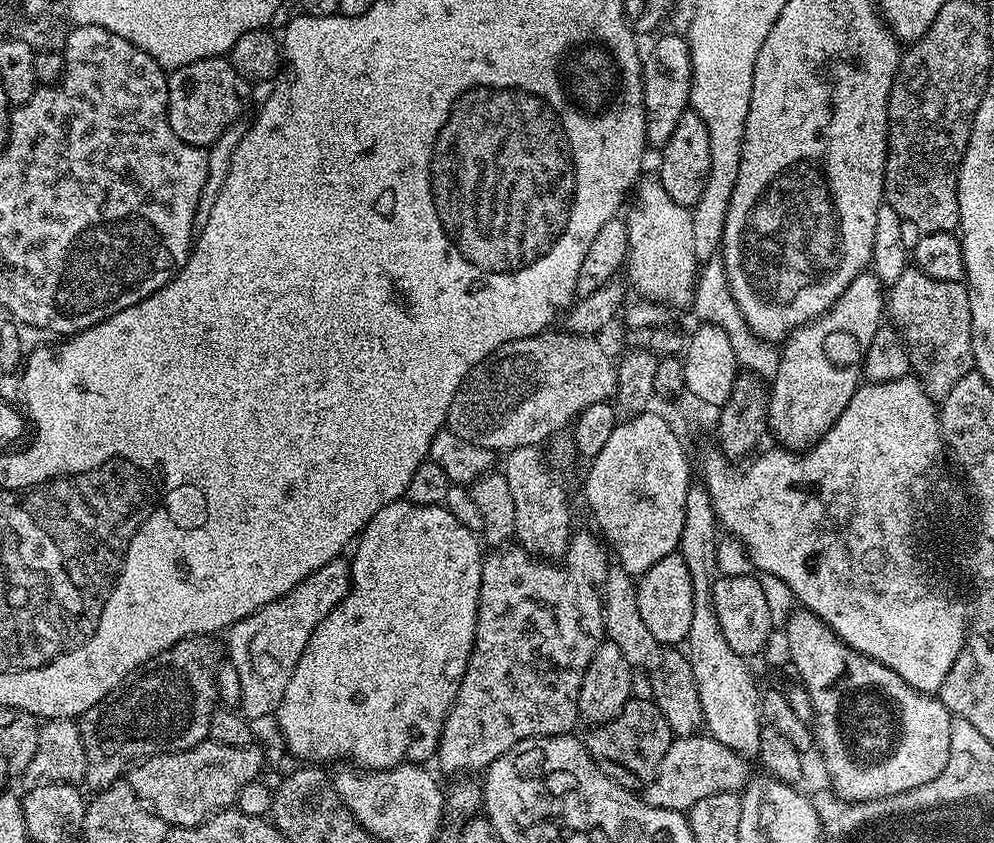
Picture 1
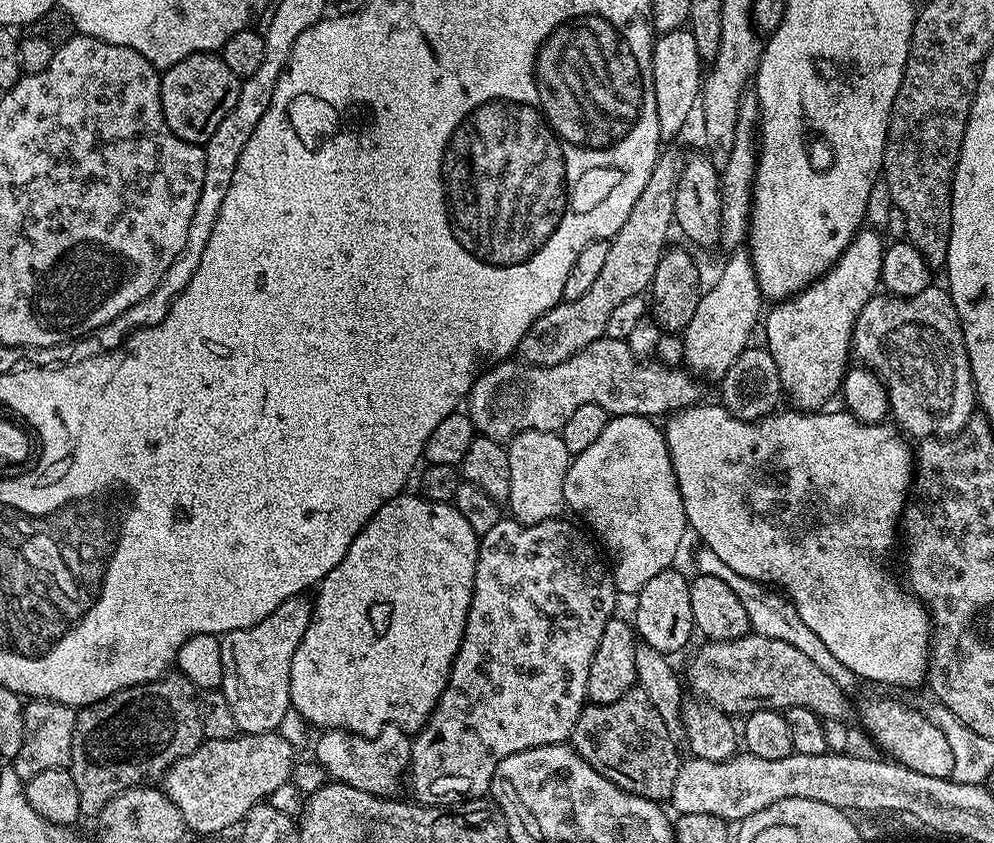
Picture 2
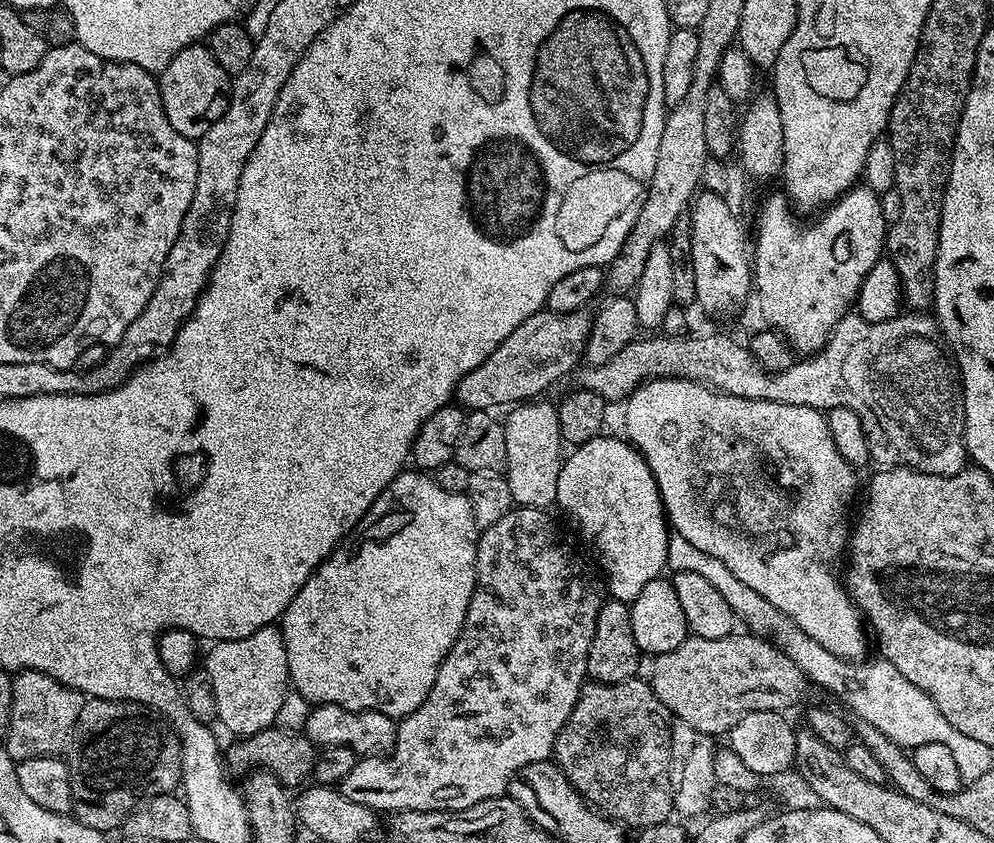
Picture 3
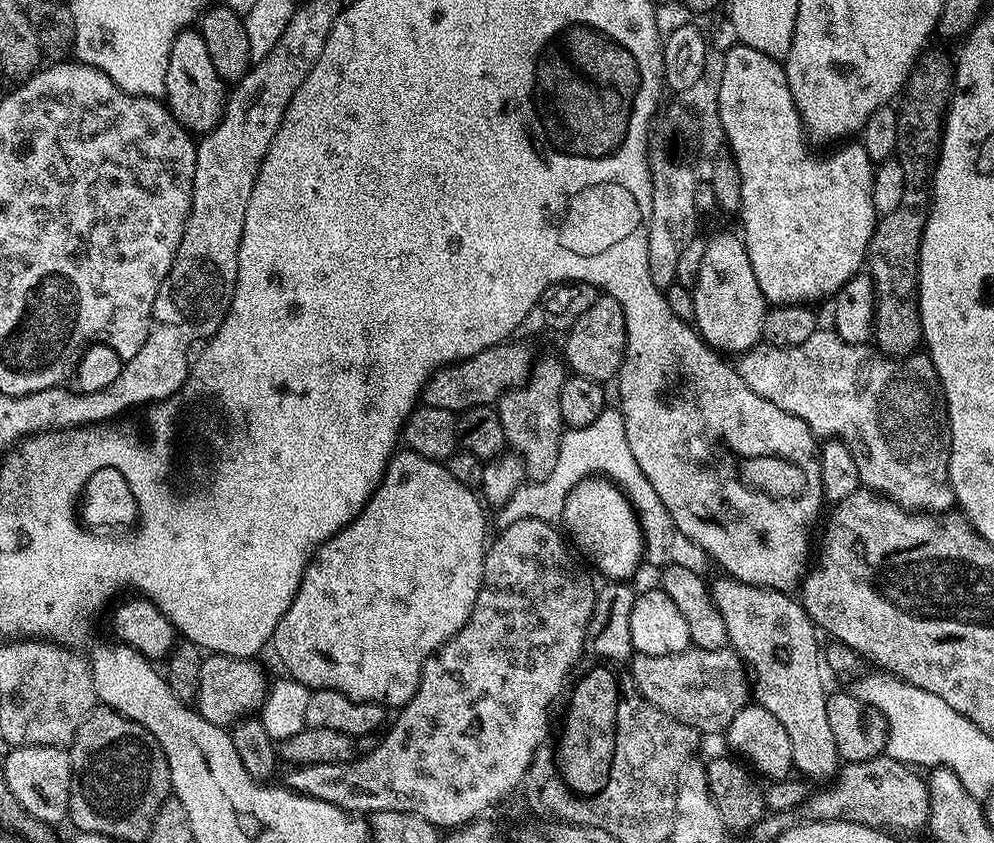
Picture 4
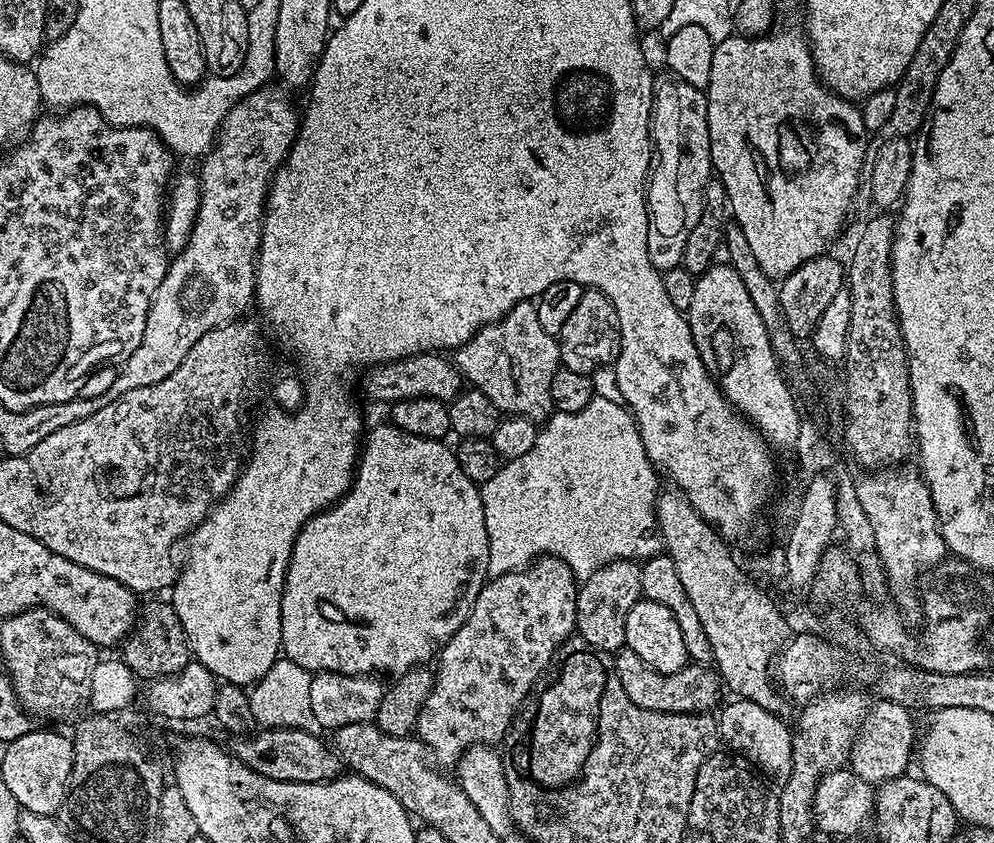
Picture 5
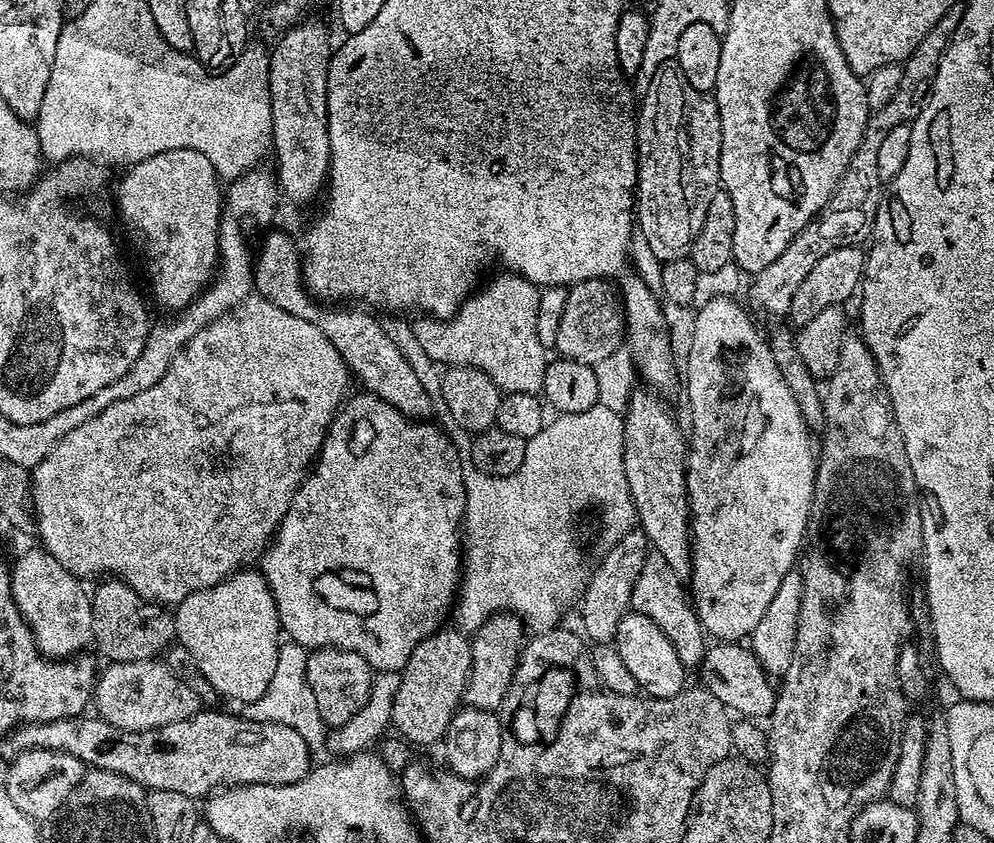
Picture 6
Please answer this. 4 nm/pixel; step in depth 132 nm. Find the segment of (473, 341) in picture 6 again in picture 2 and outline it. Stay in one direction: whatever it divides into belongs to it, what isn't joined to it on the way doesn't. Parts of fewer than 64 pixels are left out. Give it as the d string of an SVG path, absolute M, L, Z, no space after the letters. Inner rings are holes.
M531 428L507 441L506 447L510 458L510 494L506 508L512 511L509 512L511 519L519 524L537 524L563 517L566 512L564 483L570 457L560 433Z

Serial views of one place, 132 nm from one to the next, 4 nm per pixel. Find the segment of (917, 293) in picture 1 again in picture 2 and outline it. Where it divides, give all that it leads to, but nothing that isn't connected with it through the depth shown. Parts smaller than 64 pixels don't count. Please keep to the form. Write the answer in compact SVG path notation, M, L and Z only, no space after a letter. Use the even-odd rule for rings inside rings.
M936 287L913 296L872 296L852 331L855 359L879 376L888 392L891 419L908 438L955 436L978 408L960 319L947 287Z

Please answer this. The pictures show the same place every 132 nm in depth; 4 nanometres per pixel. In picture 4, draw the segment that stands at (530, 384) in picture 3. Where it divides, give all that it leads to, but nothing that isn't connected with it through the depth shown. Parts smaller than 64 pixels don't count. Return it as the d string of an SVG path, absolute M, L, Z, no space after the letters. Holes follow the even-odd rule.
M512 343L496 344L470 358L459 360L456 364L439 368L424 384L423 403L463 414L469 408L477 408L483 404L495 405L509 388L527 384L528 377L532 375L534 355L526 345Z

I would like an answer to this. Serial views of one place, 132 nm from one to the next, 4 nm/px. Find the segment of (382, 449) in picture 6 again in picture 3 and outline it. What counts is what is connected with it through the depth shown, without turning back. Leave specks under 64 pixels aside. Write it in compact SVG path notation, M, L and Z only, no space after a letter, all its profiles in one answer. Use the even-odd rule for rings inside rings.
M405 470L399 472L390 482L390 486L386 486L386 490L382 490L382 494L378 494L378 498L370 506L370 510L360 519L359 524L337 544L336 549L325 558L312 576L304 583L302 590L298 590L298 594L290 602L288 609L284 611L282 617L282 631L284 634L284 645L286 646L286 662L288 663L288 679L291 687L302 698L308 700L309 705L317 704L333 704L334 706L342 706L351 712L381 712L393 718L403 718L410 715L414 710L418 710L418 706L422 706L422 702L426 702L426 698L430 694L430 690L434 686L434 678L438 674L440 664L446 658L446 654L454 646L454 642L458 638L458 634L464 625L466 618L466 610L470 606L470 598L474 594L474 586L476 585L476 542L478 539L478 529L474 522L474 510L470 510L470 502L467 495L451 492L450 490L442 490L442 486L438 486L438 482L427 471L424 470Z

